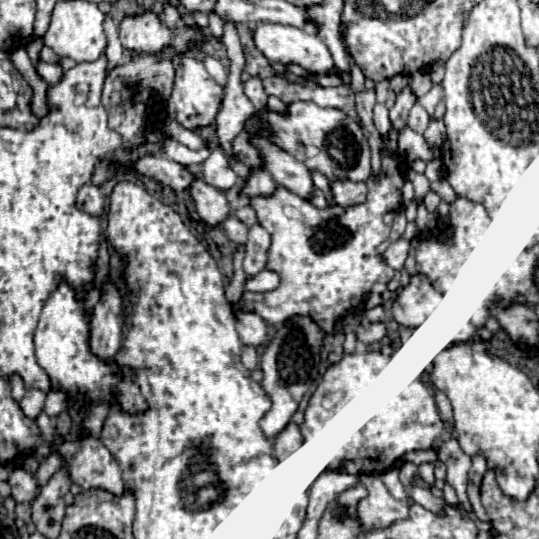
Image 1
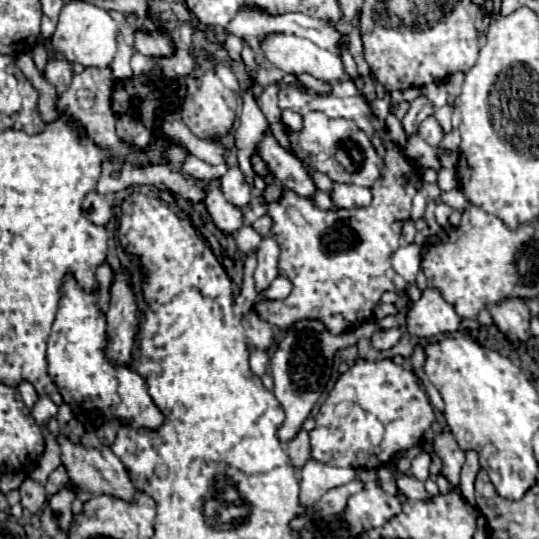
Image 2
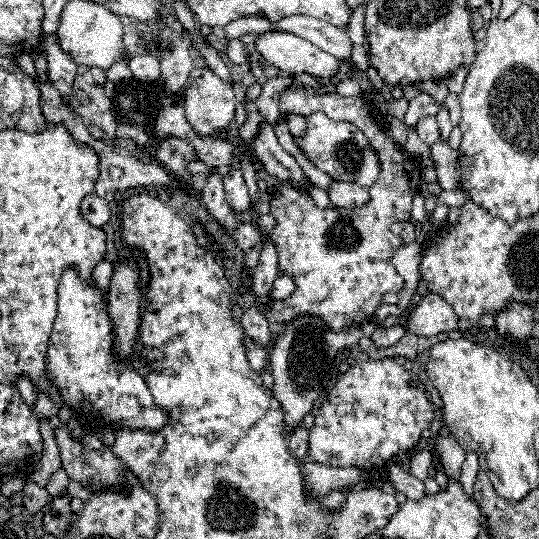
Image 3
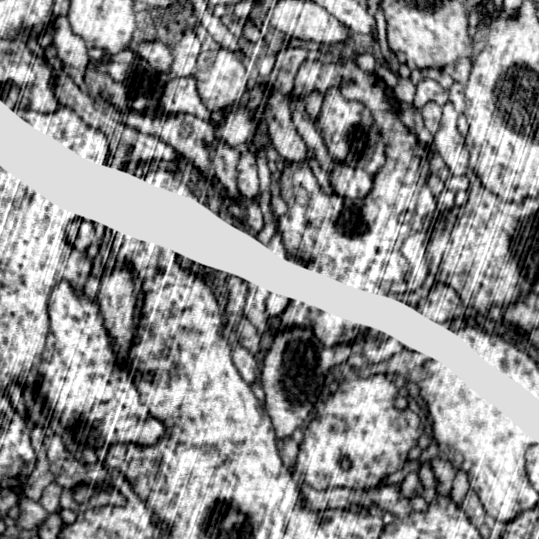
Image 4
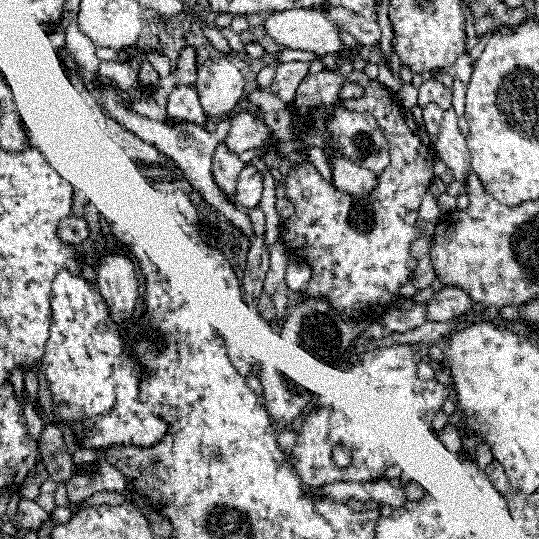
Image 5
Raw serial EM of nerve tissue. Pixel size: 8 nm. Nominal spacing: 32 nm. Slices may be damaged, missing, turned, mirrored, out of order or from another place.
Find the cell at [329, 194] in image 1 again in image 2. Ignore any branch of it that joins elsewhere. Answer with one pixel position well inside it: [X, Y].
[322, 181]

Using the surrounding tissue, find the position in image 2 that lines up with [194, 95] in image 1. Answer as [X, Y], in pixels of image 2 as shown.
[210, 108]

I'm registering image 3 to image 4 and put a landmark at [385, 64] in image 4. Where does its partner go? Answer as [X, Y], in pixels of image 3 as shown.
[373, 85]

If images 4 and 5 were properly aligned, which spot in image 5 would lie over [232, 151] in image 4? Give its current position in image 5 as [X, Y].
[232, 161]

